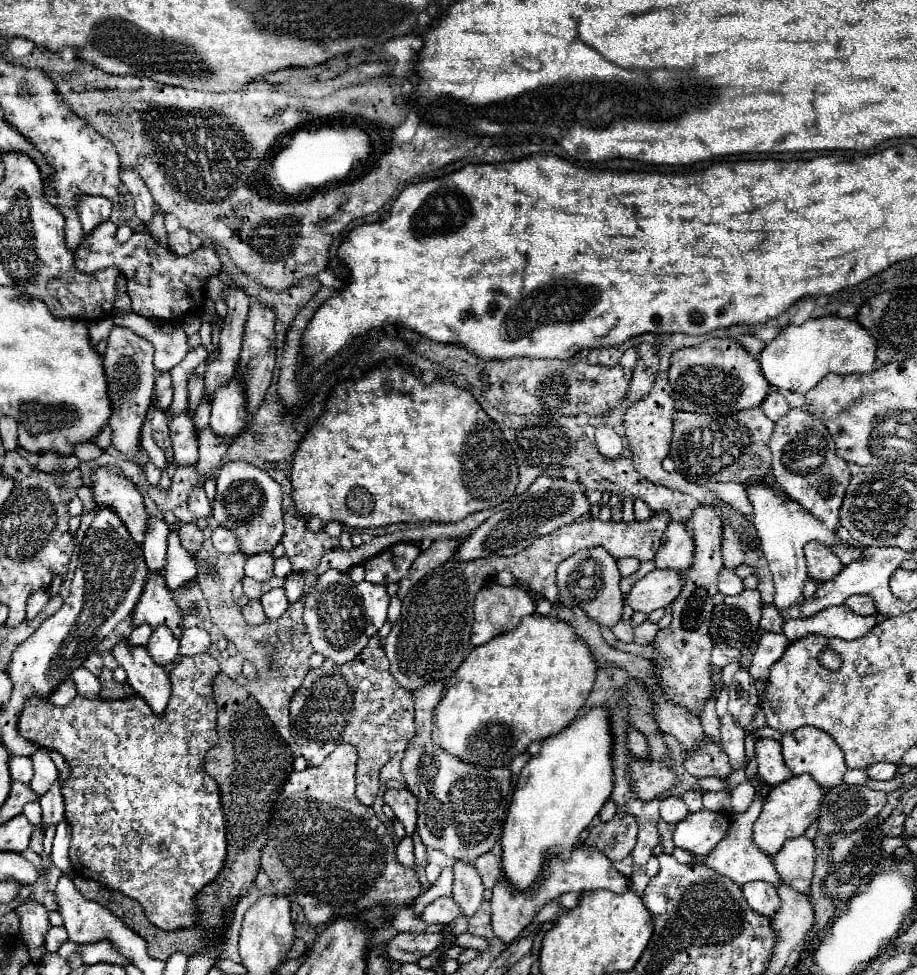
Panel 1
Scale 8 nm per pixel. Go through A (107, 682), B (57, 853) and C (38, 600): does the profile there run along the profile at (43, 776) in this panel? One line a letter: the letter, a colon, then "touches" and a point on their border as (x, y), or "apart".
A: apart
B: apart
C: apart

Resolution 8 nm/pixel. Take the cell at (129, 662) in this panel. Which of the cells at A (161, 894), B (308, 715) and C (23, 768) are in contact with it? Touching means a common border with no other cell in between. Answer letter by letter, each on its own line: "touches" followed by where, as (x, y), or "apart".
A: touches (149, 705)
B: apart
C: apart

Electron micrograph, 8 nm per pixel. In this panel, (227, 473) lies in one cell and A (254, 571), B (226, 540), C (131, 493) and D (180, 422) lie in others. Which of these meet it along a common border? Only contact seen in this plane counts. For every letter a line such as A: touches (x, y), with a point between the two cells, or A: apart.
A: touches (258, 553)
B: touches (234, 531)
C: apart
D: apart

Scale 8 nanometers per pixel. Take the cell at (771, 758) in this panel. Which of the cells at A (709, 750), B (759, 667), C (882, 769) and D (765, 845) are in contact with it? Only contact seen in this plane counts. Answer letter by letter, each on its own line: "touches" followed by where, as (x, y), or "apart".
A: apart
B: apart
C: apart
D: touches (781, 782)

